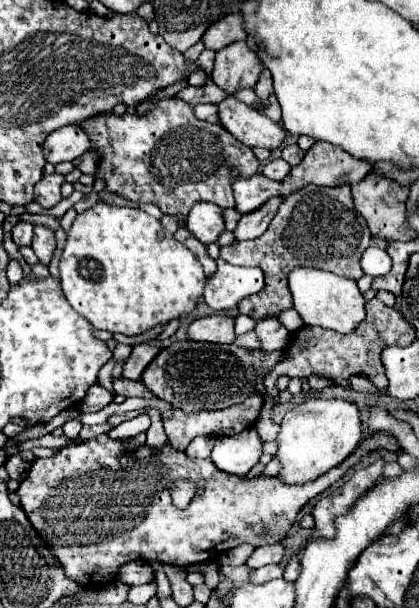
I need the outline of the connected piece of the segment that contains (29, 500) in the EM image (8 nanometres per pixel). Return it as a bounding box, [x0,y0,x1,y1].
[17,431,399,589]

